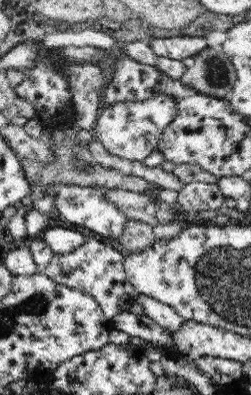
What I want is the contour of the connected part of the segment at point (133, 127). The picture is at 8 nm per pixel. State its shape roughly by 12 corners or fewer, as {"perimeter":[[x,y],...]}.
{"perimeter":[[168,94],[112,104],[92,129],[112,154],[142,162],[176,117]]}

